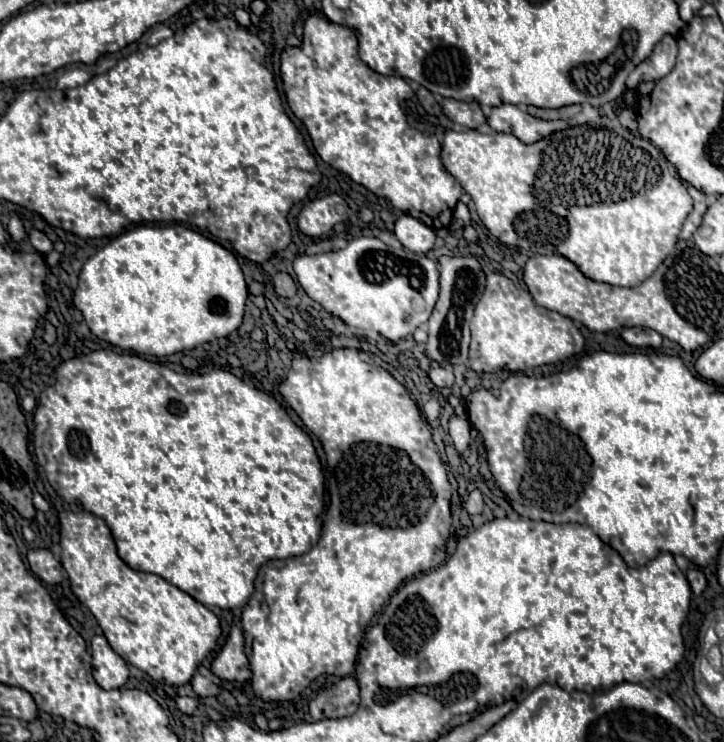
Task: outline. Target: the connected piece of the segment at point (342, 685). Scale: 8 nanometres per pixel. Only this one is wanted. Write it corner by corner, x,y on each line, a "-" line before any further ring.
342,677
336,685
320,691
308,709
314,719
350,717
360,707
360,687
354,677

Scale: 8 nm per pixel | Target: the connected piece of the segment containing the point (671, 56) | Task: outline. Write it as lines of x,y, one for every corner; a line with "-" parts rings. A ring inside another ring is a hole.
666,35
652,51
652,55
642,61
626,79
626,87
628,89
636,89
640,83
644,81
658,81
660,77
668,75
674,67
676,61
676,39
672,35

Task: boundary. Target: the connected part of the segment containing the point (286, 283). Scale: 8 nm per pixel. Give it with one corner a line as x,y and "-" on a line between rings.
276,273
276,277
272,279
272,289
280,297
292,297
300,289
300,285
288,273

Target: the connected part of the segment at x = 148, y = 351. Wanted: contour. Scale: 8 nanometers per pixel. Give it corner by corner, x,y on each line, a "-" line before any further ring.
140,224
110,239
96,255
92,255
78,277
74,303
82,311
90,331
120,349
140,355
172,355
194,349
202,343
228,337
242,325
248,299
244,273
236,257
210,237
182,225

